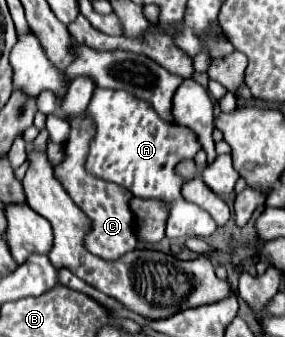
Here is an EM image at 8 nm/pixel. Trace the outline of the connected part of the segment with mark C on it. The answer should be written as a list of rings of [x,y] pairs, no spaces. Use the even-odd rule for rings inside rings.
[[[83,111],[81,115],[69,117],[69,137],[65,143],[65,159],[55,167],[55,177],[63,185],[63,189],[69,193],[69,197],[75,201],[75,205],[89,217],[91,229],[85,235],[85,249],[105,261],[117,261],[117,257],[125,255],[127,251],[133,251],[137,247],[137,235],[135,235],[135,217],[131,211],[131,199],[133,193],[125,191],[125,187],[117,187],[115,183],[107,183],[99,179],[97,175],[85,171],[85,155],[89,151],[89,143],[93,141],[93,119],[89,119],[89,113]]]

